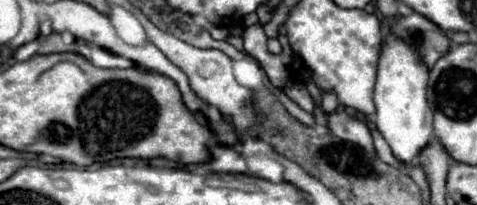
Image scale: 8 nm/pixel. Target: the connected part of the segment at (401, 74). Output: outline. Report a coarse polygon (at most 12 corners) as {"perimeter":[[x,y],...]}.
{"perimeter":[[388,36],[374,124],[410,164],[432,138],[428,70]]}

